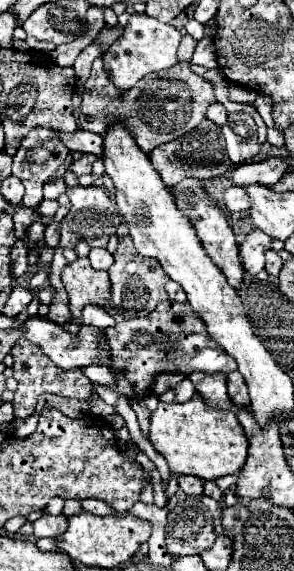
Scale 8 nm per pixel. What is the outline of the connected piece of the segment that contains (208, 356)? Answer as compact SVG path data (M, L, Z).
M167 303L159 305L151 317L147 319L125 319L123 323L117 323L115 327L105 329L109 347L113 351L113 373L117 379L117 389L107 389L105 386L97 386L96 392L105 403L115 405L119 395L125 395L127 399L141 399L149 393L151 383L155 377L163 371L173 373L193 373L193 371L223 371L231 373L237 369L235 359L227 357L223 349L219 349L211 337L207 337L207 329L203 325L203 319L193 313L189 303Z

